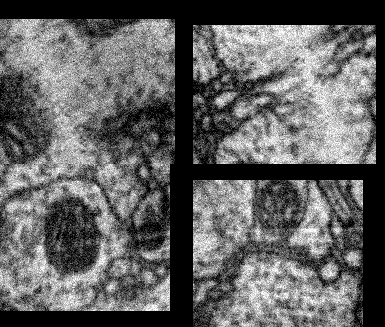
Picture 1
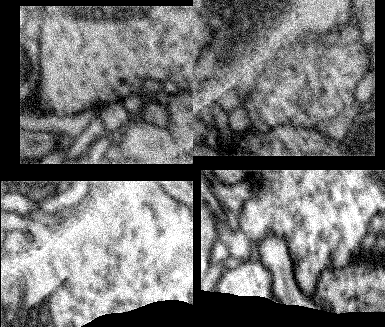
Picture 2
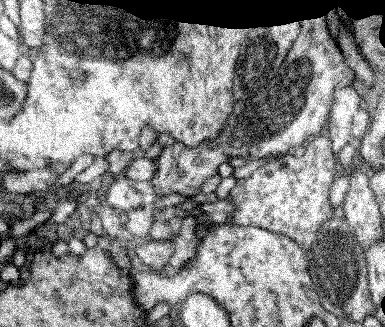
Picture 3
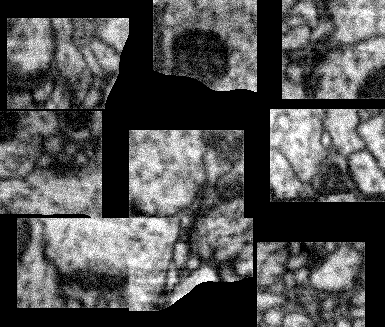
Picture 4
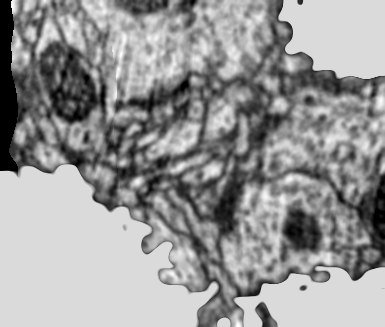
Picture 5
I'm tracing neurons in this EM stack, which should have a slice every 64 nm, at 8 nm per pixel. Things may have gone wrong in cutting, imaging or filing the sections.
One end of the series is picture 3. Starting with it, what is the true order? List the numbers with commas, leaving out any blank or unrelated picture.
3, 2, 5, 4, 1

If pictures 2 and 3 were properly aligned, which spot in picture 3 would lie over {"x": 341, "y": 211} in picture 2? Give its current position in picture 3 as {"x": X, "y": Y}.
{"x": 278, "y": 295}

